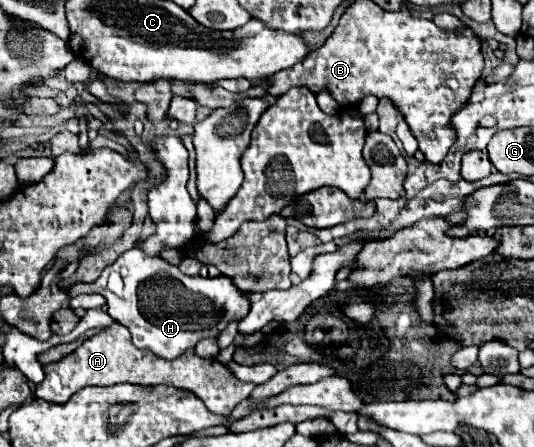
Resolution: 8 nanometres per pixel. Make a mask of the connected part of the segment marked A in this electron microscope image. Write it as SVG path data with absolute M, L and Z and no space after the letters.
M114 322L108 328L102 328L92 338L84 340L78 350L64 356L62 360L46 364L44 374L46 378L36 386L36 396L54 404L68 402L74 392L86 386L114 386L122 382L142 384L142 386L166 384L166 386L186 388L194 392L208 406L208 410L220 416L228 416L232 408L238 402L250 398L254 390L254 384L244 384L236 380L236 376L224 364L212 358L206 358L206 360L198 358L194 350L188 350L184 358L176 358L176 362L164 362L162 358L156 358L150 350L140 350L132 346L128 328L122 326L120 322Z

